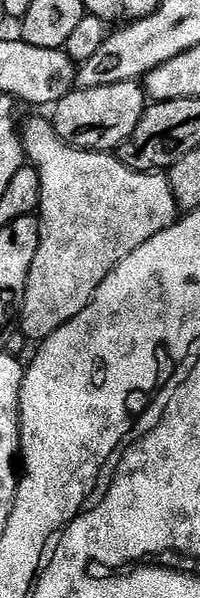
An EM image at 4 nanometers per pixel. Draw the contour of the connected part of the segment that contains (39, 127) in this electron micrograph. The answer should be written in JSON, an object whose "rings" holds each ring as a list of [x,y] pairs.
{"rings":[[[47,117],[32,118],[22,126],[24,157],[38,172],[40,181],[40,208],[38,225],[40,243],[34,256],[34,264],[28,273],[28,283],[19,303],[20,330],[33,344],[39,344],[49,338],[62,324],[74,320],[86,304],[98,292],[102,280],[130,256],[146,240],[158,236],[166,227],[177,221],[178,211],[172,185],[160,172],[131,170],[121,164],[119,157],[108,152],[94,150],[76,150],[56,135],[51,121]]]}

